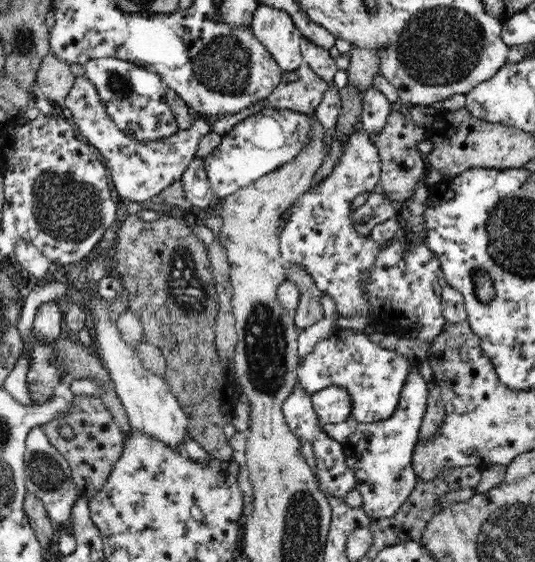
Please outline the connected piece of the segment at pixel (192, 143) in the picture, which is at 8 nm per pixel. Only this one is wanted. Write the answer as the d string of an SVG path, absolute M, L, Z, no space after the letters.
M77 76L73 87L65 96L62 106L71 110L72 120L78 133L88 144L95 147L103 157L113 187L124 200L141 204L145 201L160 199L166 187L175 180L181 180L189 162L196 157L198 141L202 135L211 131L211 121L202 115L193 115L193 127L175 132L166 138L139 142L119 130L111 116L105 110L105 104L99 98L97 88L87 76Z

